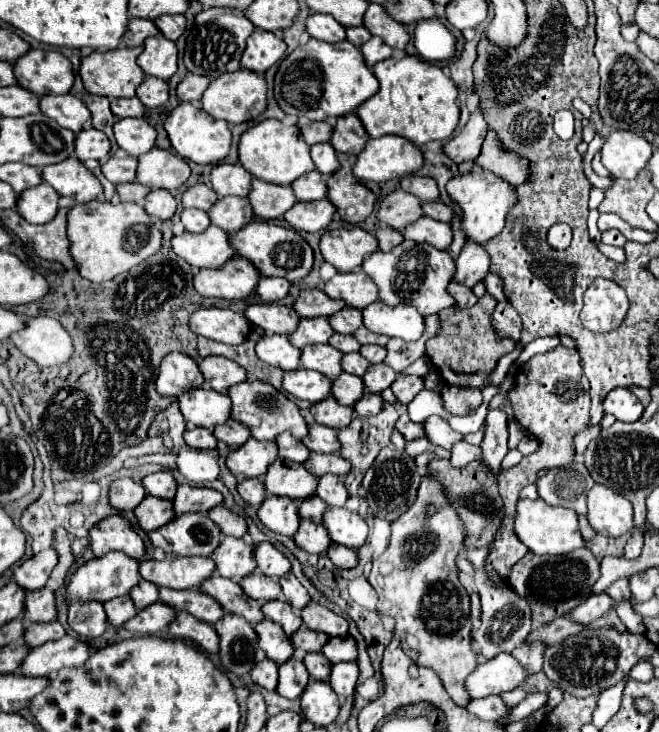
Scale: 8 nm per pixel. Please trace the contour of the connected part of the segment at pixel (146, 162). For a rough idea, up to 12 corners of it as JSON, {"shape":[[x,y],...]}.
{"shape":[[162,148],[140,156],[136,180],[174,192],[188,162]]}

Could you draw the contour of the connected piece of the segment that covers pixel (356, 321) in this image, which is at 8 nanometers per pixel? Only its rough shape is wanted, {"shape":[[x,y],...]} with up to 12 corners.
{"shape":[[342,308],[330,316],[340,334],[354,334],[364,324],[360,310]]}

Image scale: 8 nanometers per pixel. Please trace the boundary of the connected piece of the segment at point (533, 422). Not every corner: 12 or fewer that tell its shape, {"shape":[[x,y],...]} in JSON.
{"shape":[[576,350],[524,363],[508,398],[540,446],[497,480],[504,504],[574,462],[590,424]]}

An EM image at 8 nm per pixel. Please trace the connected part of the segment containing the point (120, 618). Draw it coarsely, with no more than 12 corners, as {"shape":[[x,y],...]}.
{"shape":[[130,596],[108,600],[108,624],[124,626],[136,608]]}

